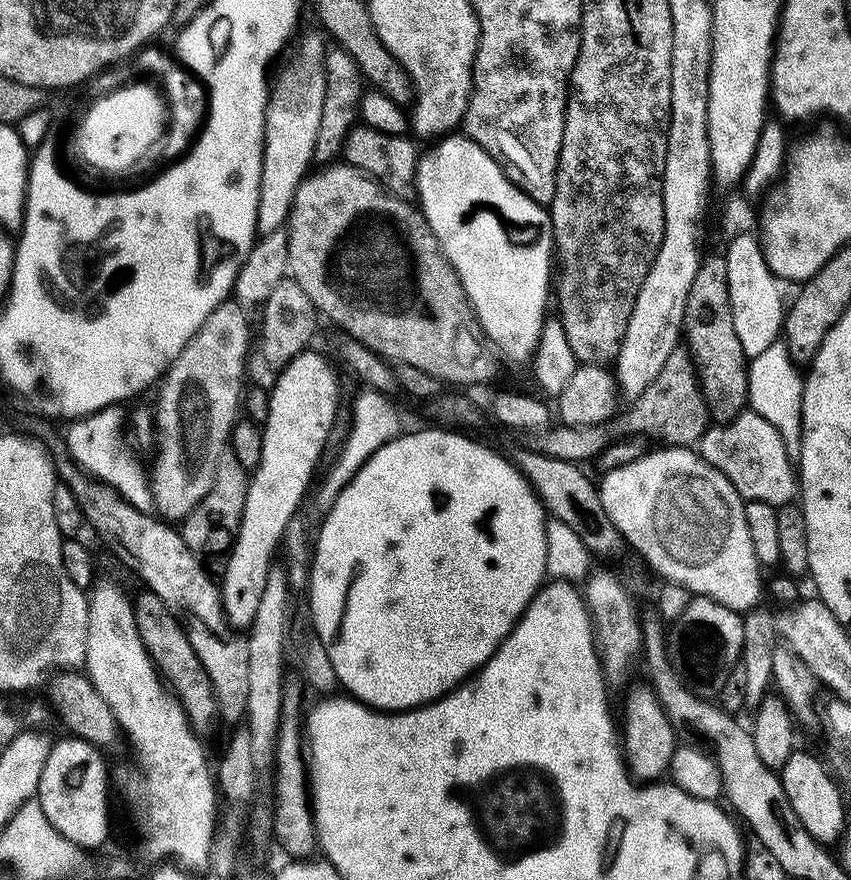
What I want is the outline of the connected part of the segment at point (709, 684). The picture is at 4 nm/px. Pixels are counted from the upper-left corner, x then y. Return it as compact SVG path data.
M709 596L691 597L685 612L671 621L666 632L672 667L690 691L705 698L719 697L729 672L740 663L743 629L741 613L722 606L722 602L711 600Z

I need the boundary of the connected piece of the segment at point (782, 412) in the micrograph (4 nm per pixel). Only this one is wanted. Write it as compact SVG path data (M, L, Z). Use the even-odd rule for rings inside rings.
M783 342L766 346L762 354L751 357L748 365L747 407L770 422L785 443L792 458L799 457L802 442L802 398L804 397L805 377L801 369L792 361L788 347Z

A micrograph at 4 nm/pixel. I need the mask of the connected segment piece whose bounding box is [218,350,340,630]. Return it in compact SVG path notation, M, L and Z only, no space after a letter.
M305 350L275 377L272 397L268 400L268 417L262 420L262 458L260 465L251 473L246 490L246 506L242 506L242 522L232 543L232 551L227 553L224 564L224 577L219 577L220 601L224 607L224 617L228 625L237 630L248 630L254 622L258 606L266 602L264 591L268 588L268 571L272 568L272 555L277 555L289 524L297 519L296 511L304 500L304 495L313 487L312 475L320 464L320 455L332 436L336 424L336 411L340 408L340 384L332 364L320 352Z

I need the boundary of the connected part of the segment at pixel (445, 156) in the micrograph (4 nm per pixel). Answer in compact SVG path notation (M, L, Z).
M448 134L443 137L439 142L433 143L433 148L429 150L427 153L426 151L421 155L420 158L420 165L416 167L416 190L415 195L417 197L420 196L420 200L418 199L418 207L421 212L424 213L424 217L426 218L426 222L430 226L430 230L434 234L434 238L438 243L440 243L440 248L444 252L444 257L446 257L451 264L454 266L454 270L458 274L458 278L462 282L462 286L466 290L466 298L469 302L472 303L472 308L476 312L476 320L480 324L480 329L484 332L484 335L486 337L487 343L489 345L492 344L494 347L497 348L498 351L501 352L502 355L505 356L508 360L513 360L514 363L520 364L525 360L525 362L531 361L533 358L533 353L536 351L536 345L539 342L540 338L540 331L544 326L544 319L546 317L546 311L544 311L544 307L547 306L548 300L550 304L550 285L553 283L554 280L554 241L552 239L552 218L549 212L549 209L545 207L545 205L539 204L538 202L534 202L532 198L530 198L528 195L525 194L521 188L517 184L513 184L512 181L508 180L506 178L506 174L500 167L497 166L497 164L494 162L494 158L490 158L490 154L486 154L486 150L482 150L479 148L473 140L468 139L468 137L464 134L459 134L459 136L456 136L458 134Z

